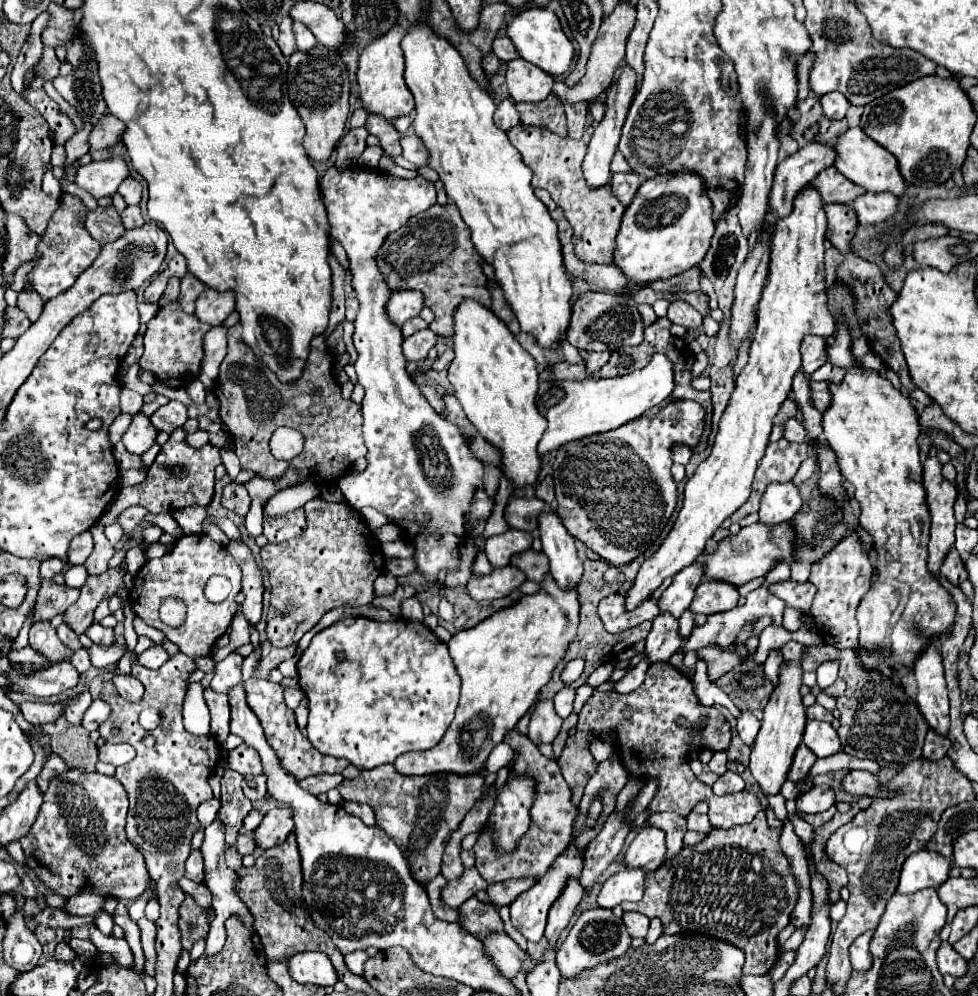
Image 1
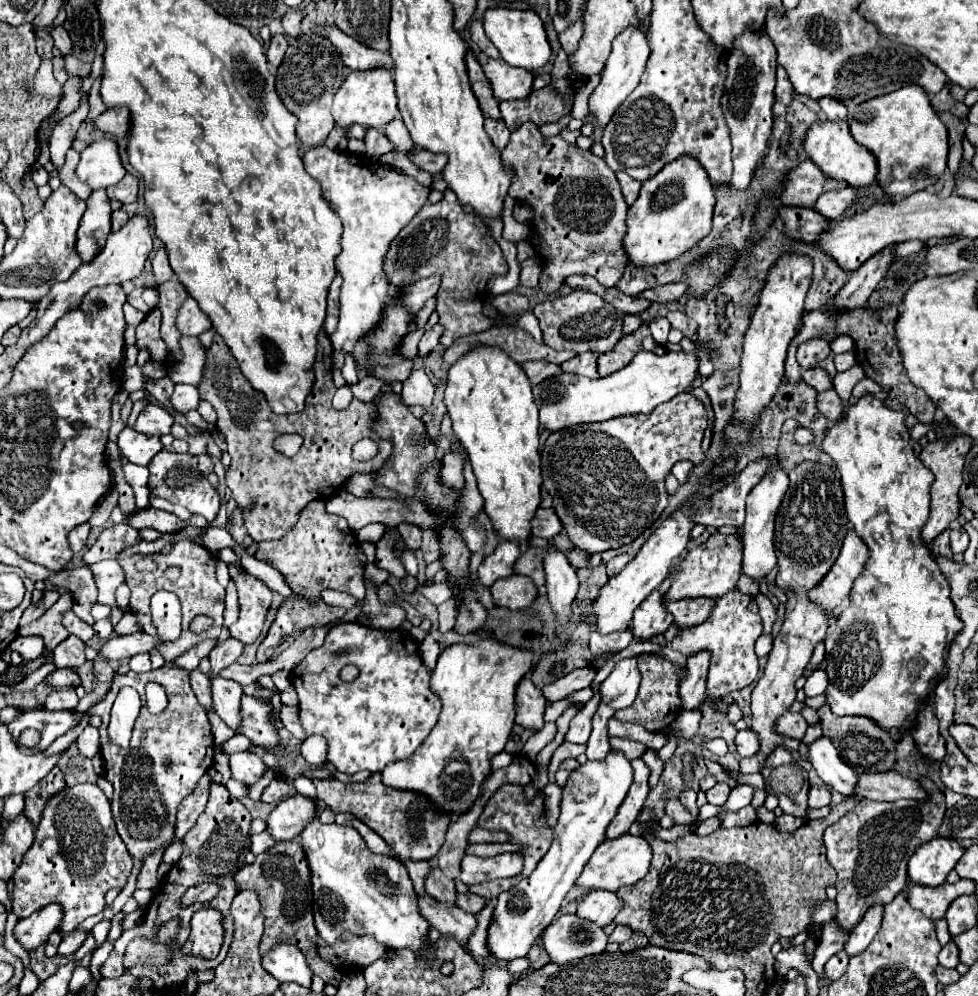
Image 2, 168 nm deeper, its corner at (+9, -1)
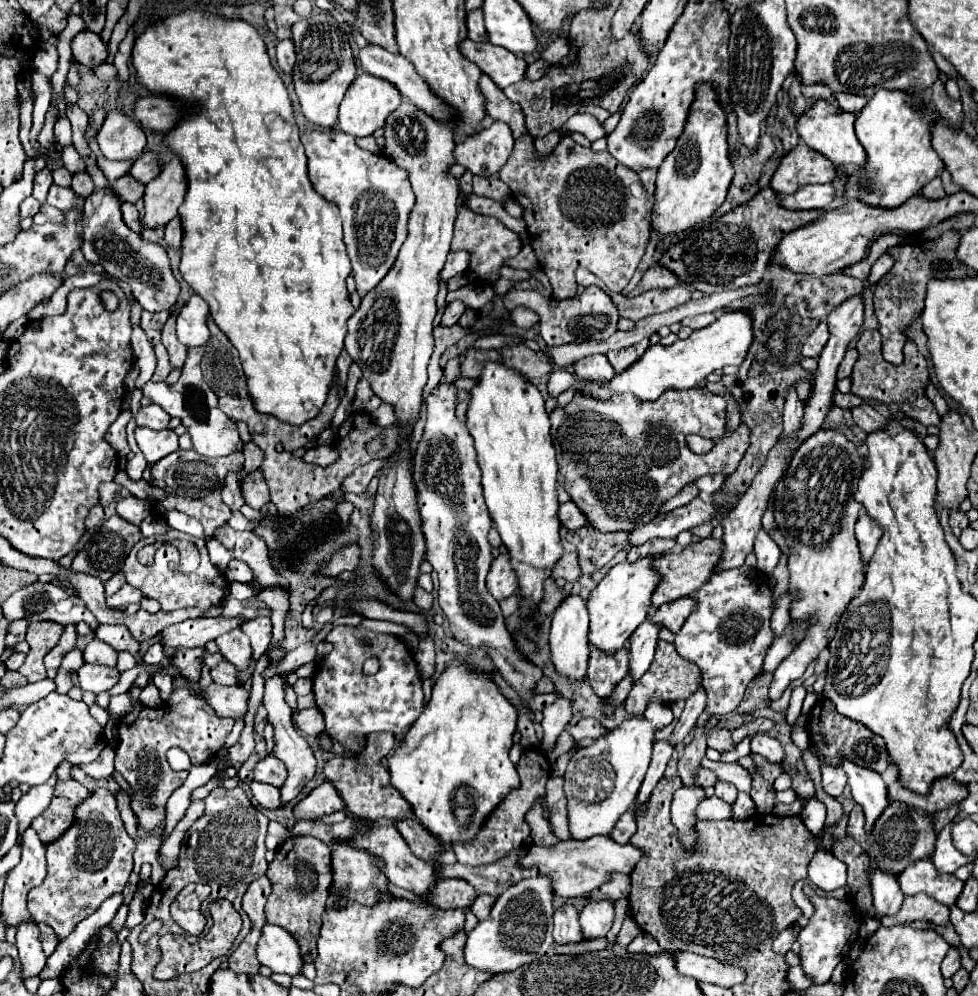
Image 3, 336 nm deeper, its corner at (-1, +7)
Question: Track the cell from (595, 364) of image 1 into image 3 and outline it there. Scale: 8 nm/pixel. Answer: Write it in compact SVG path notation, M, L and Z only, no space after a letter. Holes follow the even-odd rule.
M593 354L587 358L581 358L573 364L575 374L583 380L611 380L615 376L613 366L609 364L605 354Z

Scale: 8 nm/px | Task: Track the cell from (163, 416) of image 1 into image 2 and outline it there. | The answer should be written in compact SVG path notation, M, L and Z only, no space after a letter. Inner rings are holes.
M147 404L137 422L135 422L135 430L137 432L143 432L143 434L155 434L155 436L163 436L163 434L169 434L173 426L173 418L169 416L169 412L165 412L163 408L159 408L157 404Z

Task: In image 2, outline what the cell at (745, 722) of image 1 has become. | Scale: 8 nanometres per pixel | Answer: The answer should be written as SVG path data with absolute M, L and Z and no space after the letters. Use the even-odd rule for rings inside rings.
M741 730L735 738L735 746L737 746L737 754L741 758L749 758L759 752L759 740L753 730Z

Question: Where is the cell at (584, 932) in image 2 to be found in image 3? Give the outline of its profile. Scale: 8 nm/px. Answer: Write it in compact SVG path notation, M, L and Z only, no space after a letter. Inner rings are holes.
M565 904L557 908L553 920L555 920L555 930L553 930L555 944L577 944L583 940L579 912L573 906Z

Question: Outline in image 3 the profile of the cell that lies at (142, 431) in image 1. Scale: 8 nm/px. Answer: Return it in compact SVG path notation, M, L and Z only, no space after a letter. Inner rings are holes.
M139 426L139 428L135 428L135 440L149 464L155 464L163 456L179 450L177 434L169 428L167 430L151 430L151 428Z

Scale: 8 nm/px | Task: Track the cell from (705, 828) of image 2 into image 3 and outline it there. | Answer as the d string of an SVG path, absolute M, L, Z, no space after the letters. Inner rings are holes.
M739 792L735 804L731 804L731 812L733 812L733 820L745 820L745 818L751 818L751 816L755 814L755 804L753 804L751 796Z

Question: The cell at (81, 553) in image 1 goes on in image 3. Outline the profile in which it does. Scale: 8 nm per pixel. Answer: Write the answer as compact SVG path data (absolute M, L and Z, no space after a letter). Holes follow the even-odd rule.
M97 504L97 506L95 506L95 508L91 508L91 512L89 512L89 516L87 516L87 520L85 520L85 528L89 530L89 528L99 526L99 524L103 522L103 518L105 518L103 508L101 508L101 504Z

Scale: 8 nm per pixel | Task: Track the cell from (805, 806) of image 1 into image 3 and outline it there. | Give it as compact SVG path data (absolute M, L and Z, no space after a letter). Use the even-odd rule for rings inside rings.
M821 760L821 772L823 772L823 790L825 790L829 796L837 798L837 796L843 792L845 784L847 784L845 772L843 772L839 766L823 764L823 760Z

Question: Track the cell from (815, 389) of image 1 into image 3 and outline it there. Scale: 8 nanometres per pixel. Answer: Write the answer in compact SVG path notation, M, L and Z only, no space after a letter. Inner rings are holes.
M859 404L859 406L855 406L855 408L851 408L849 410L851 412L851 418L853 418L853 422L861 428L861 430L865 430L865 432L871 432L871 430L879 430L885 422L887 422L887 418L885 416L881 416L879 412L875 412L869 404Z

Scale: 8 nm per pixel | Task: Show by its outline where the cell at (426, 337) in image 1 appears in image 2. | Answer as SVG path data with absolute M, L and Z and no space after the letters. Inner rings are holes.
M435 324L429 332L425 332L425 334L423 334L423 338L421 338L421 342L419 342L419 354L421 354L421 356L425 356L425 354L429 354L431 350L435 350L435 346L439 344L441 334L443 334L441 324Z

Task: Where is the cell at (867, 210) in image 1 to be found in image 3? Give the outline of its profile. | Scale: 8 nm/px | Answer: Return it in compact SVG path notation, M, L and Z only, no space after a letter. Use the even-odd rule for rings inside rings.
M807 184L807 188L799 188L799 192L791 196L781 196L783 206L791 210L811 210L829 206L835 198L833 184Z

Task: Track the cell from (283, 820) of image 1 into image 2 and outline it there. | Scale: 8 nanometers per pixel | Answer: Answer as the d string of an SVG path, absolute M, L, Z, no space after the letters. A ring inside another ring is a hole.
M295 794L283 802L277 804L277 808L269 814L267 830L277 840L295 840L299 838L299 832L303 832L305 824L309 820L317 818L317 804L313 798Z

